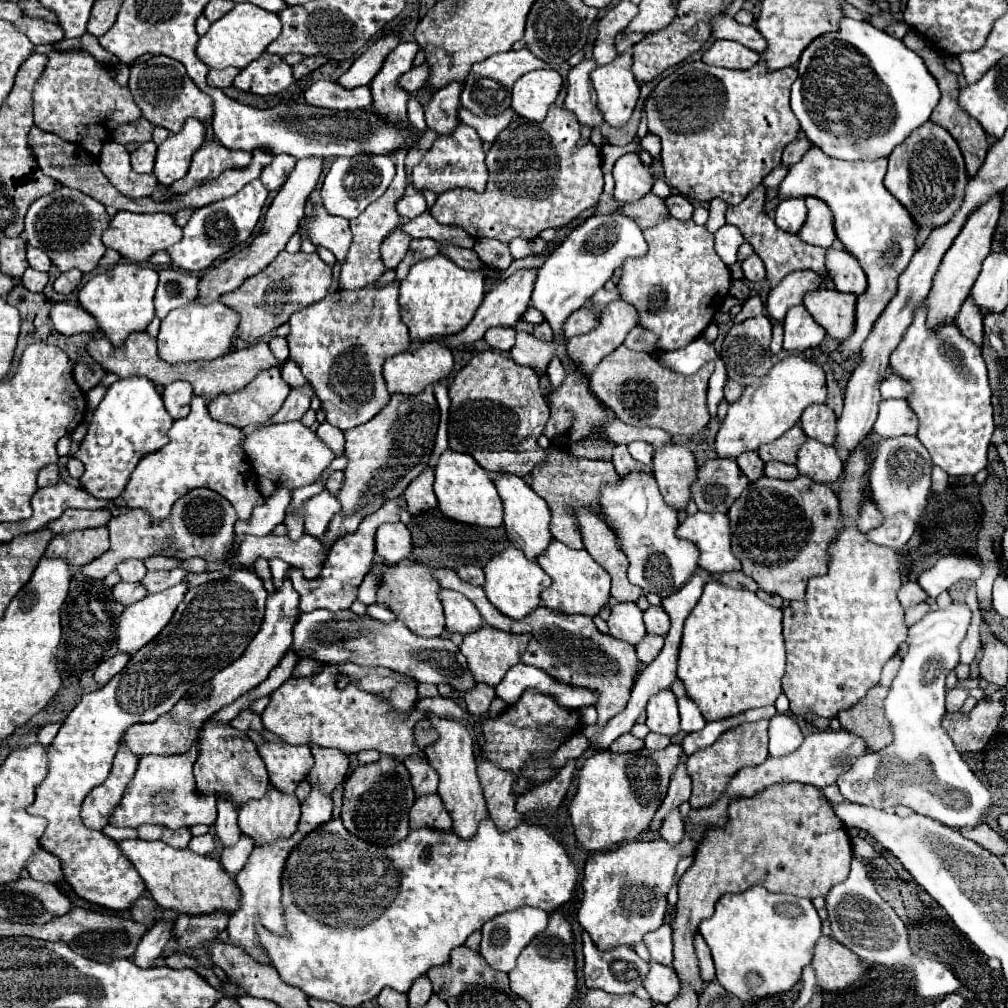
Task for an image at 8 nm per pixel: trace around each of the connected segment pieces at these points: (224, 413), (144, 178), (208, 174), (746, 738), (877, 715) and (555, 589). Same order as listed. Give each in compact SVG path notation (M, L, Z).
M269 368L263 370L261 374L257 374L257 378L253 378L253 382L249 382L249 386L241 388L235 394L223 394L217 396L213 402L207 402L209 414L213 420L237 426L237 428L245 428L249 424L267 424L271 416L275 416L279 412L279 408L283 406L285 398L289 396L291 388L283 382L281 374L277 368Z
M105 142L99 154L99 166L109 182L127 198L139 200L151 196L157 188L157 178L153 174L137 174L129 162L129 152L119 142Z
M203 142L203 146L193 154L189 172L185 178L173 182L169 192L185 194L193 186L199 186L205 180L217 178L227 168L245 168L251 162L251 152L245 150L229 150L221 146L221 142Z
M759 720L759 722L749 722L749 724L741 724L733 730L727 730L725 734L721 734L721 738L717 738L715 744L693 752L687 758L687 772L693 780L693 794L691 794L691 806L709 806L713 800L717 800L729 778L741 770L743 766L757 766L761 762L765 762L767 758L767 720Z
M873 686L861 702L837 714L841 722L841 730L859 734L859 738L865 738L871 752L877 752L891 742L891 730L883 716L885 694L887 694L887 688Z
M551 540L551 546L537 558L539 566L551 576L551 586L541 592L541 602L565 614L599 614L601 606L609 604L609 574L603 566L599 566L587 550L573 550L559 540Z

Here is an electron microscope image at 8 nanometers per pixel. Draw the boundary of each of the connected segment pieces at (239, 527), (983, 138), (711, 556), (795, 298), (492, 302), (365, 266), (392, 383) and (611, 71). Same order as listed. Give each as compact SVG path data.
M279 488L257 508L253 508L253 514L249 520L239 520L235 524L237 540L245 534L255 534L255 536L265 536L269 534L277 524L285 520L285 512L291 504L291 490L289 488Z
M909 28L909 32L907 32L905 38L903 38L903 44L923 58L925 66L929 68L929 72L933 74L933 78L939 82L941 100L939 100L937 108L935 108L933 114L931 114L931 122L943 126L943 128L957 140L957 144L959 144L959 148L961 148L961 152L963 152L963 156L965 156L967 174L969 174L969 176L975 176L977 170L981 168L981 164L985 162L985 156L987 156L987 148L989 148L989 146L987 146L987 134L985 134L985 130L975 122L975 118L971 118L969 114L965 114L965 112L959 108L959 104L957 104L957 88L959 88L957 74L949 72L949 70L943 66L943 58L933 50L933 46L929 44L929 40L927 40L923 34L919 34L917 30Z
M695 512L677 526L675 534L691 540L699 548L699 568L711 574L733 572L741 568L741 562L731 554L727 514Z
M801 270L801 272L787 274L775 288L769 290L769 296L767 296L769 316L775 320L783 320L785 312L791 306L801 304L805 292L817 290L819 284L821 284L821 278L813 270Z
M519 268L515 270L509 278L505 278L503 282L497 282L495 288L491 292L485 294L485 300L483 304L477 308L473 320L469 322L469 326L465 330L461 330L459 334L455 336L447 336L443 338L447 342L449 348L455 348L459 344L469 344L469 342L475 342L479 338L483 338L483 334L487 332L487 328L493 328L493 326L505 326L505 328L513 328L521 316L525 314L527 306L529 306L529 300L531 300L531 290L533 290L533 282L535 282L535 276L537 276L537 268Z
M407 146L393 154L393 160L395 160L395 166L397 166L397 174L395 174L393 182L389 184L389 188L385 190L385 194L381 198L377 198L377 202L371 202L369 208L365 208L365 212L361 216L351 220L353 242L349 246L349 254L345 256L345 262L341 264L339 288L347 288L347 290L361 288L361 286L365 286L369 282L375 282L385 272L385 264L381 262L381 256L379 256L379 246L381 246L383 238L389 236L399 226L399 214L395 210L395 202L403 196L405 186L407 186L407 176L405 176L405 170L403 170L405 154L407 154Z
M425 340L425 342L421 342L419 348L415 348L411 352L395 354L393 358L387 358L383 364L383 376L385 376L387 388L391 394L395 394L395 392L419 394L425 386L429 386L441 378L447 378L451 374L451 370L453 370L451 350L437 340Z
M625 52L591 72L591 84L597 92L597 108L601 110L603 120L613 128L621 128L631 118L639 98L639 84L633 78L631 64L631 52Z

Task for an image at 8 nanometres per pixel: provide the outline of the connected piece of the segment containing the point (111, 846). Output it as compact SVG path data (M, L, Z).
M237 568L229 578L189 588L165 630L133 654L125 670L113 676L109 684L85 694L63 722L49 746L49 774L39 784L29 814L49 820L41 846L59 856L63 876L77 896L109 910L125 910L145 892L141 876L117 844L81 822L81 802L109 776L117 740L125 734L127 726L157 720L193 684L213 678L213 674L237 660L261 626L263 608L263 582L247 568Z

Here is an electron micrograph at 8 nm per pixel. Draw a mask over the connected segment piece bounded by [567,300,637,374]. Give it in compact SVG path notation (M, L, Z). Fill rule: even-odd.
M613 300L599 312L597 326L589 334L567 338L567 354L583 374L589 374L603 356L623 344L633 326L637 326L637 310L623 300Z

